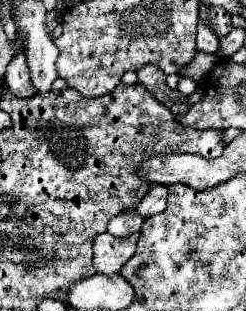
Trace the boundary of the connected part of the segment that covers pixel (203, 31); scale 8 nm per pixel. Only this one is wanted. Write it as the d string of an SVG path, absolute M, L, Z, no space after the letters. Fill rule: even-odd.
M199 18L197 24L197 50L207 52L207 54L215 54L219 48L219 38L211 32L211 28Z

